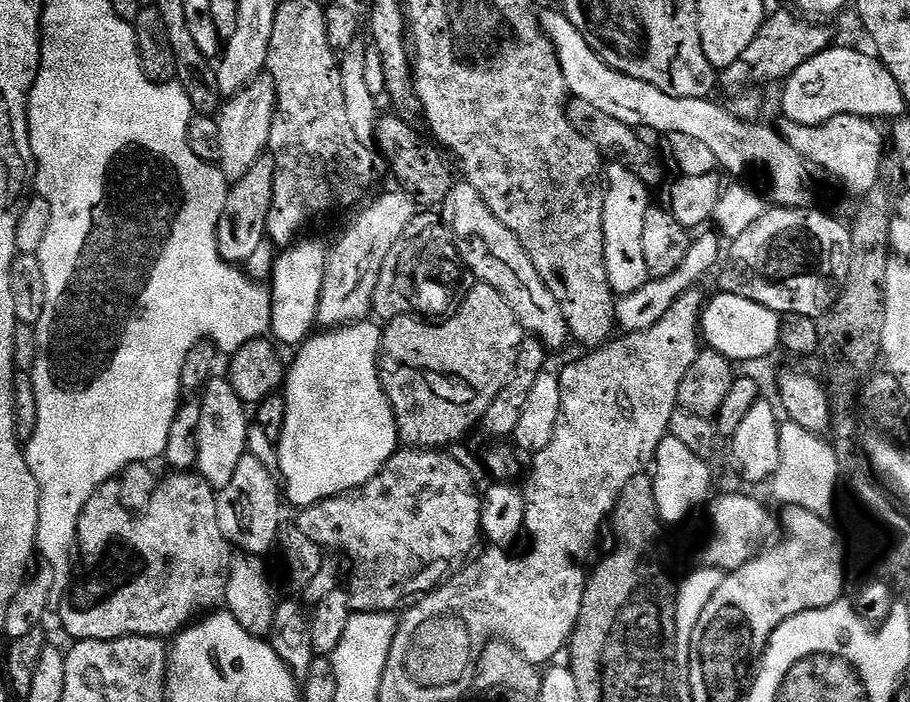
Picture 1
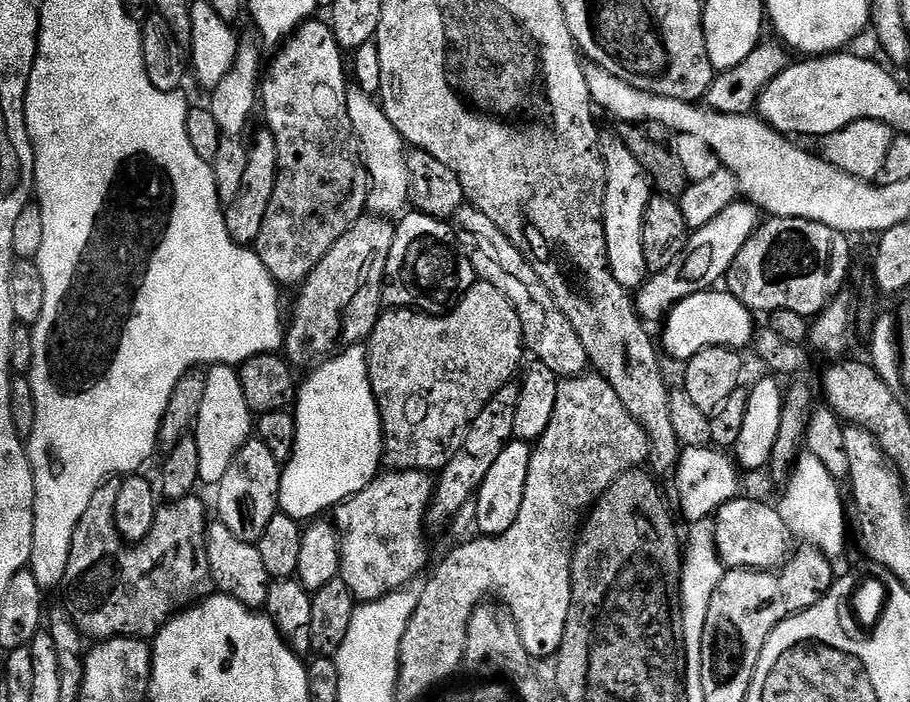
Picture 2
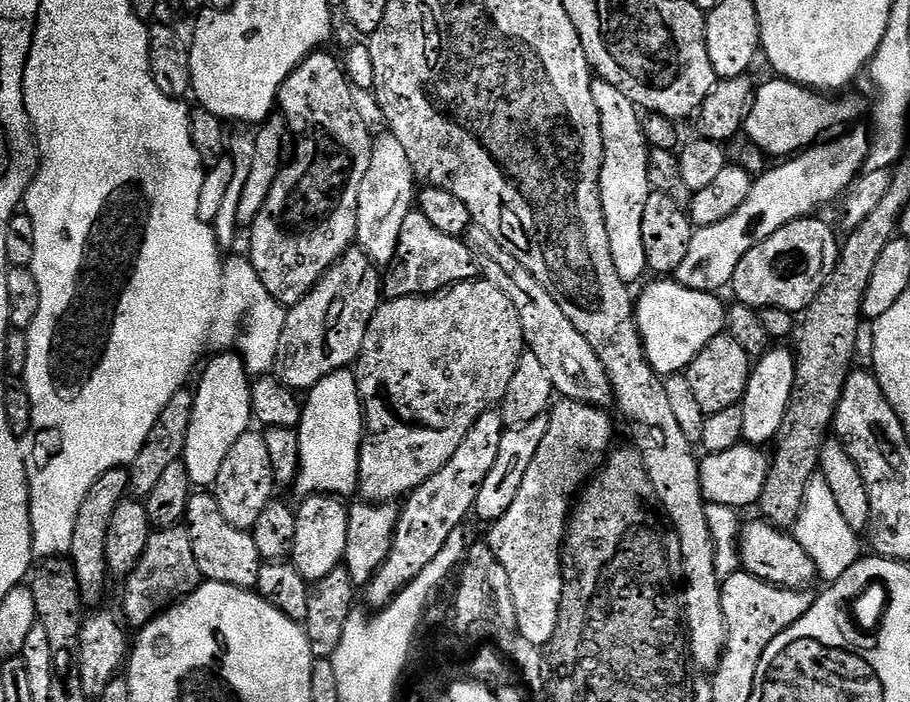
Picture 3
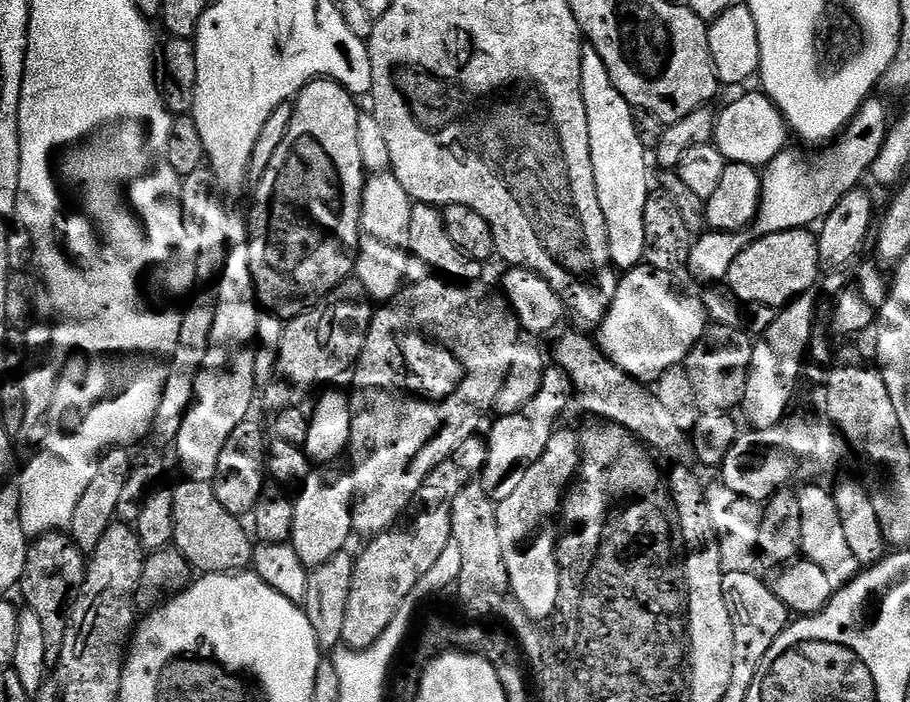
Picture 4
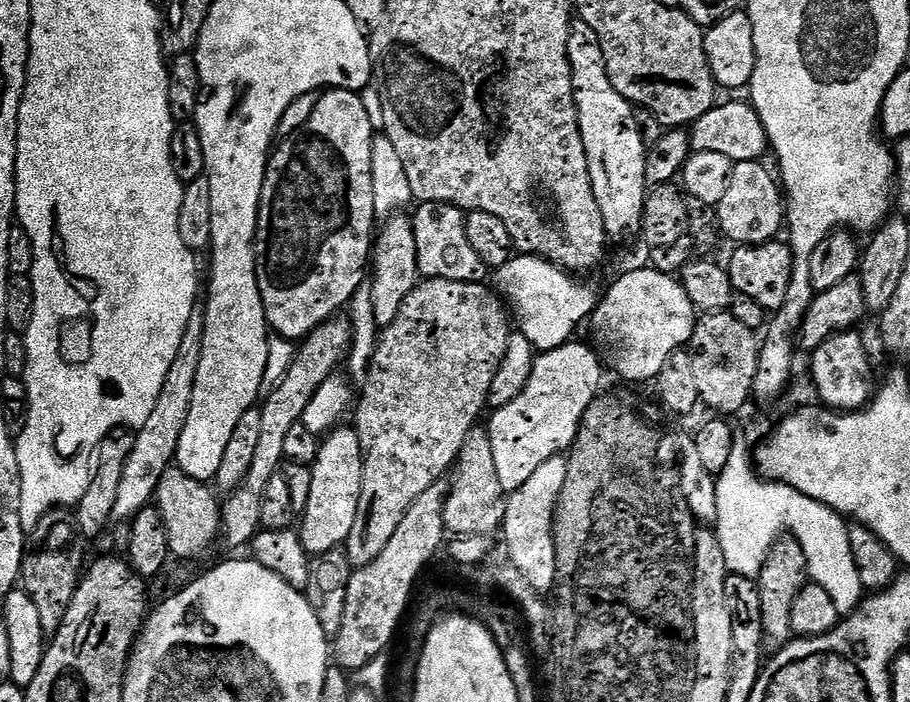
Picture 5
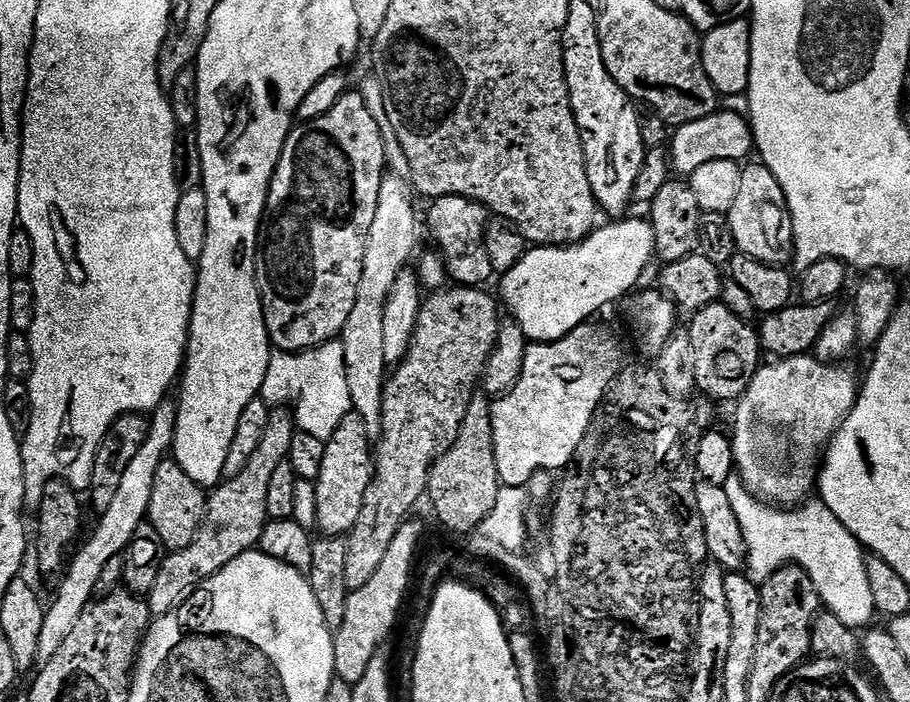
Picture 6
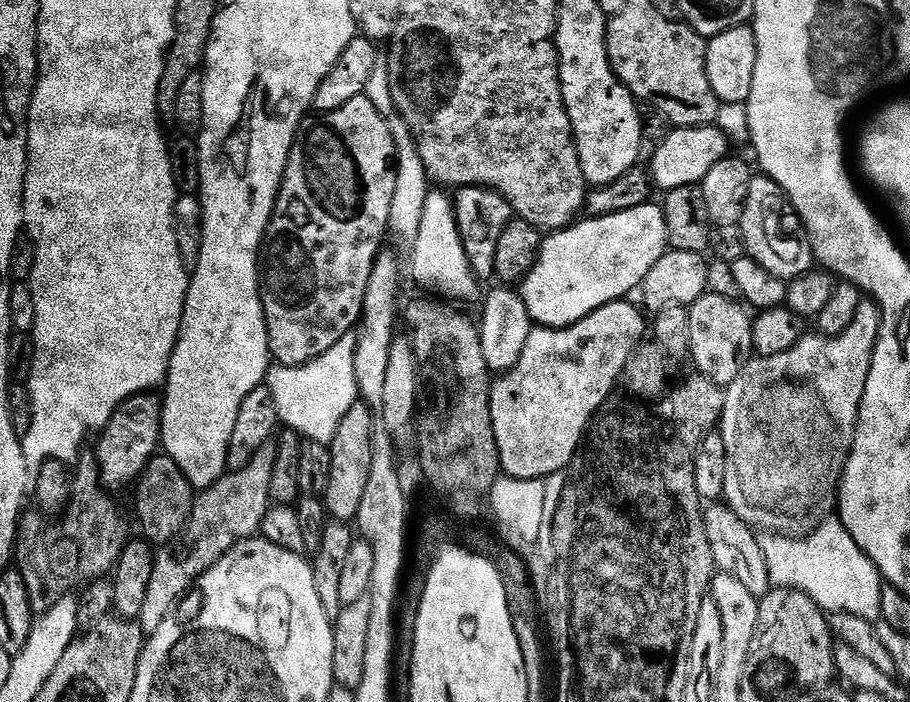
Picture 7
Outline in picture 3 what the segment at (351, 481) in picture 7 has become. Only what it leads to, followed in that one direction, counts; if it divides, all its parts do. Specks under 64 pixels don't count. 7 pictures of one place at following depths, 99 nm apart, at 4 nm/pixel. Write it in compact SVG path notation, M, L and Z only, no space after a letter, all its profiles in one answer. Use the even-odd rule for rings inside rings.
M317 494L305 496L299 501L296 513L296 530L294 533L294 550L290 562L302 574L302 578L315 582L326 578L330 570L344 564L346 538L348 537L348 508L343 499Z

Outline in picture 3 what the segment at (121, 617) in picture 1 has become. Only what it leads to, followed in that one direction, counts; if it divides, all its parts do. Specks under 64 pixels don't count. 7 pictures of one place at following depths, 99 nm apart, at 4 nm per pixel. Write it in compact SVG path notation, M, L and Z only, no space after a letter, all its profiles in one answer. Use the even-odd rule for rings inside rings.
M115 468L94 486L90 486L90 494L86 494L86 502L82 502L82 510L78 510L78 522L74 522L74 542L70 559L72 569L76 572L76 578L80 583L80 599L85 605L96 604L104 596L104 583L110 580L108 563L106 562L106 534L110 514L114 514L114 506L118 506L120 500L125 499L129 491L129 473L124 468ZM175 526L153 531L138 566L123 581L124 612L122 616L129 625L149 624L155 616L196 591L202 583L198 562L194 562L194 546L190 546L187 528Z

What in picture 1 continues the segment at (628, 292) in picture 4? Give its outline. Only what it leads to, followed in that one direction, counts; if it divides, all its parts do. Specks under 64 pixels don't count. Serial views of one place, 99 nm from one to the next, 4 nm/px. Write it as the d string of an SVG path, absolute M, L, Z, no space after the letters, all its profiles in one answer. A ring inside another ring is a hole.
M720 292L705 303L700 317L702 340L711 351L722 354L726 359L764 360L772 351L779 349L781 317L774 310L762 306L758 302L750 302L738 294Z

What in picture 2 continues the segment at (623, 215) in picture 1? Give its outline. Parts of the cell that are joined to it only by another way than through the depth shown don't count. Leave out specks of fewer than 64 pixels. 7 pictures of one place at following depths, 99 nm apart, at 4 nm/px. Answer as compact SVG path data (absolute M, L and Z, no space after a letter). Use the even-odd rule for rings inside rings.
M619 135L600 137L600 154L604 157L604 233L608 265L618 278L618 286L639 290L650 273L646 266L646 254L642 254L642 222L648 199L654 194L648 176L642 170L638 158L621 142Z

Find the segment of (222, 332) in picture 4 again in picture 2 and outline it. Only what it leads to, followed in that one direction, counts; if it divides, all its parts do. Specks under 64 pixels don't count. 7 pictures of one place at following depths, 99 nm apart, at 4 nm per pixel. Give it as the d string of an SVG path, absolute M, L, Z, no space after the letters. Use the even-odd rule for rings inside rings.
M217 364L209 367L205 378L205 393L202 408L198 412L194 425L194 437L198 446L200 479L209 486L219 484L222 474L230 470L234 454L250 438L254 428L254 416L246 406L242 394L240 373L235 367ZM250 431L250 432L248 432Z

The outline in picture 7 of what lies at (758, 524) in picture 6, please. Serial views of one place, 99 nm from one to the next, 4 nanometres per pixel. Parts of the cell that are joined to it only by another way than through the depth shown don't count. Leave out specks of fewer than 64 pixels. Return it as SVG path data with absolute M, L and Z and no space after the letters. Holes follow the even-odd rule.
M829 518L823 524L818 525L809 536L777 536L775 534L764 534L760 536L760 545L762 546L762 554L766 554L766 570L770 574L770 582L772 588L797 588L806 594L810 594L810 598L814 598L814 602L818 602L818 606L825 614L834 612L845 612L846 614L854 614L863 620L877 621L880 619L880 607L882 606L882 577L879 570L874 566L874 562L863 552L854 542L854 538L846 530L846 526L841 524L839 519Z

